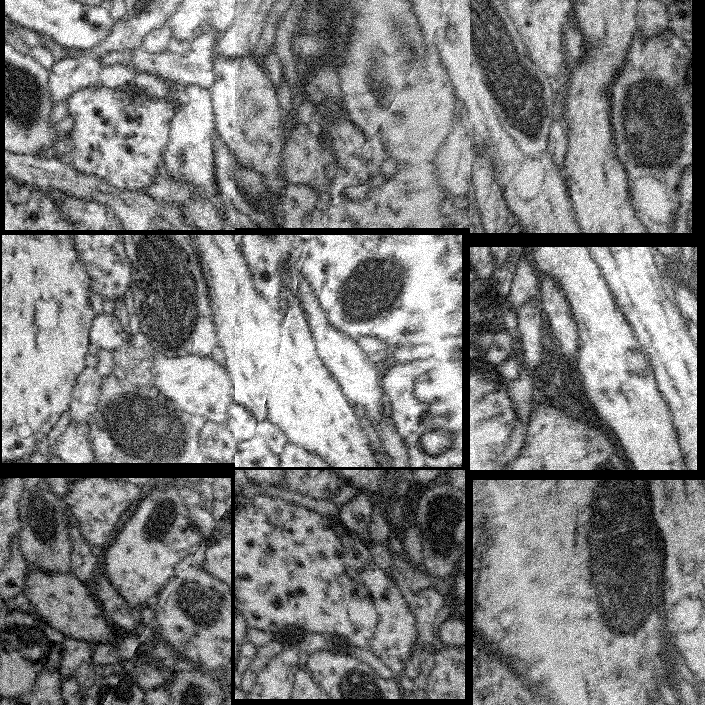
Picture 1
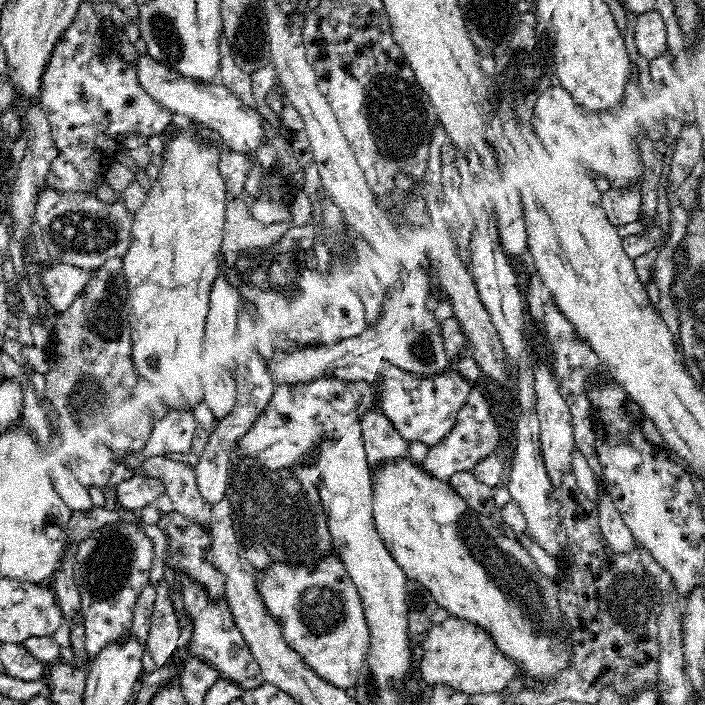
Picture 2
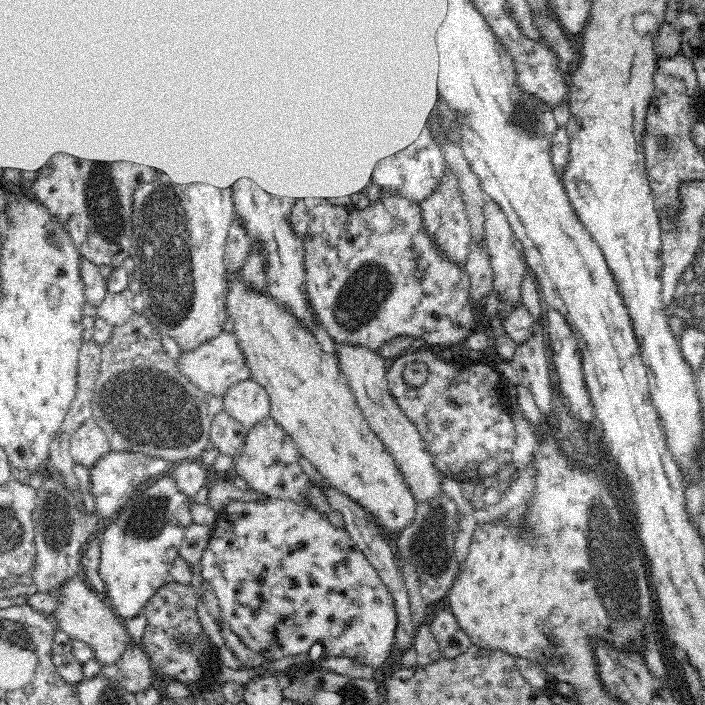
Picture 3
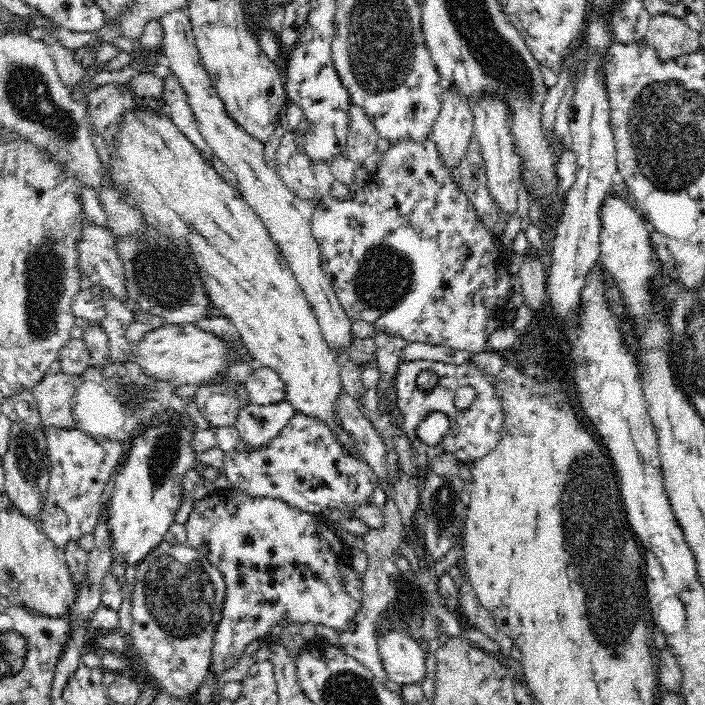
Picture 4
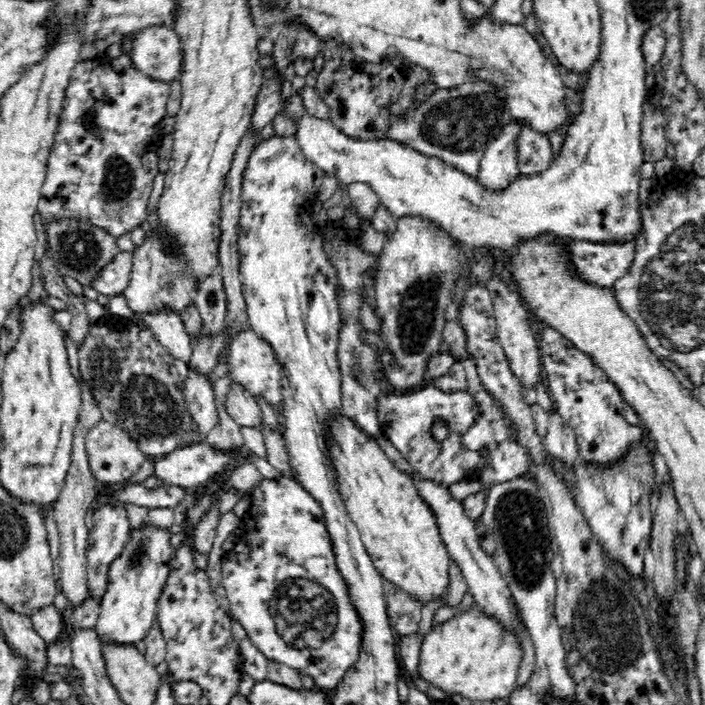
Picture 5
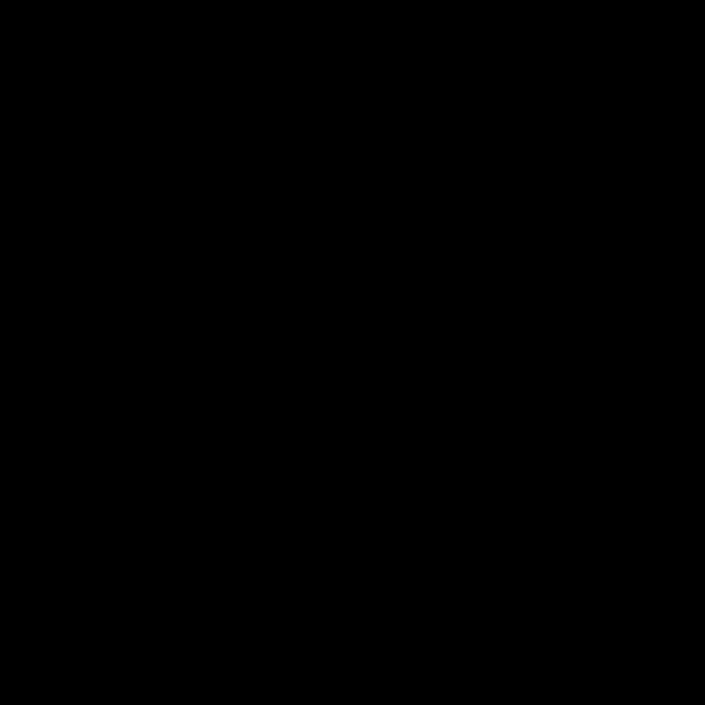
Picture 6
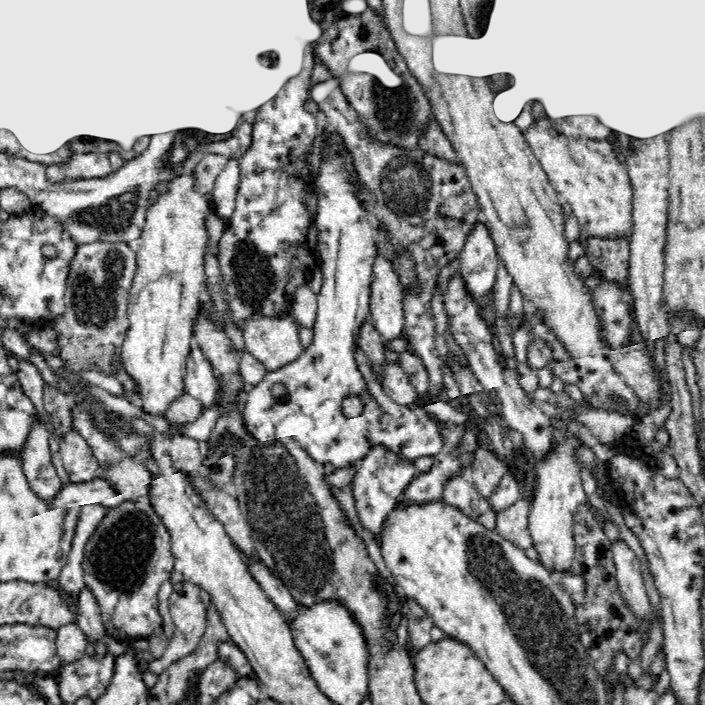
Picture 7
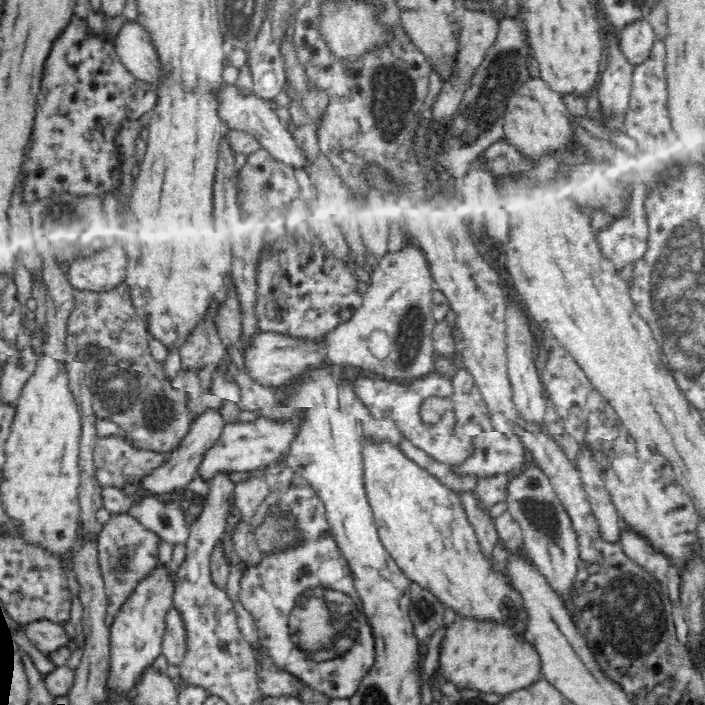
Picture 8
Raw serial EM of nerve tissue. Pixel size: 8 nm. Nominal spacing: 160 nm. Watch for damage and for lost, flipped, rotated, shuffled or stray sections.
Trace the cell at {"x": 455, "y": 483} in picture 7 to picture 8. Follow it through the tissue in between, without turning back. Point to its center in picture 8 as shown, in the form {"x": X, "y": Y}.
{"x": 484, "y": 526}

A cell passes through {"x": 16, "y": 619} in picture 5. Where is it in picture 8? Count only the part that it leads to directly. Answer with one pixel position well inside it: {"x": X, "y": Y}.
{"x": 47, "y": 636}

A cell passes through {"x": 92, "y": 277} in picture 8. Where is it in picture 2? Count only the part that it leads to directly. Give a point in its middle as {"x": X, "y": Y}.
{"x": 63, "y": 283}

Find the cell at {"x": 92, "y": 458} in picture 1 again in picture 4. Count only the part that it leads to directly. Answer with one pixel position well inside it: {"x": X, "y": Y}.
{"x": 55, "y": 394}

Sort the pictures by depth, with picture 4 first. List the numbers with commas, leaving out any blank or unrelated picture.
4, 1, 3, 5, 8, 2, 7

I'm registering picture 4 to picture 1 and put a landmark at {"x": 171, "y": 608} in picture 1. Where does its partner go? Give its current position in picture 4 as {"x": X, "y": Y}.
{"x": 152, "y": 610}

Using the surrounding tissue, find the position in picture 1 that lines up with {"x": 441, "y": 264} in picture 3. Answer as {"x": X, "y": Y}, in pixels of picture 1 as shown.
{"x": 437, "y": 256}

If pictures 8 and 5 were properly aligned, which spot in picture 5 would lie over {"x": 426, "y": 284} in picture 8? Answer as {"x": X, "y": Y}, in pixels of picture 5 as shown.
{"x": 421, "y": 292}

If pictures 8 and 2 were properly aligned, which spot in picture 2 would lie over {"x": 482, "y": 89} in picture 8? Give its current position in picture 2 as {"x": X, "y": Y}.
{"x": 486, "y": 105}

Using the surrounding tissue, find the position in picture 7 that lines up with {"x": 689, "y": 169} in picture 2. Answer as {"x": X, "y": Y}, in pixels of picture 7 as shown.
{"x": 659, "y": 190}

